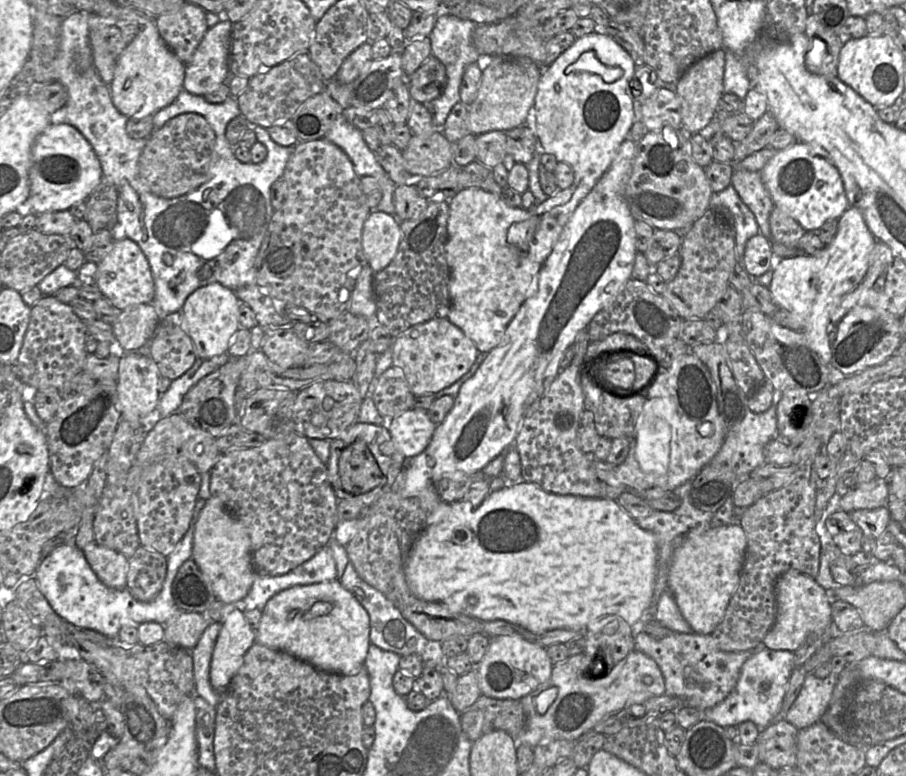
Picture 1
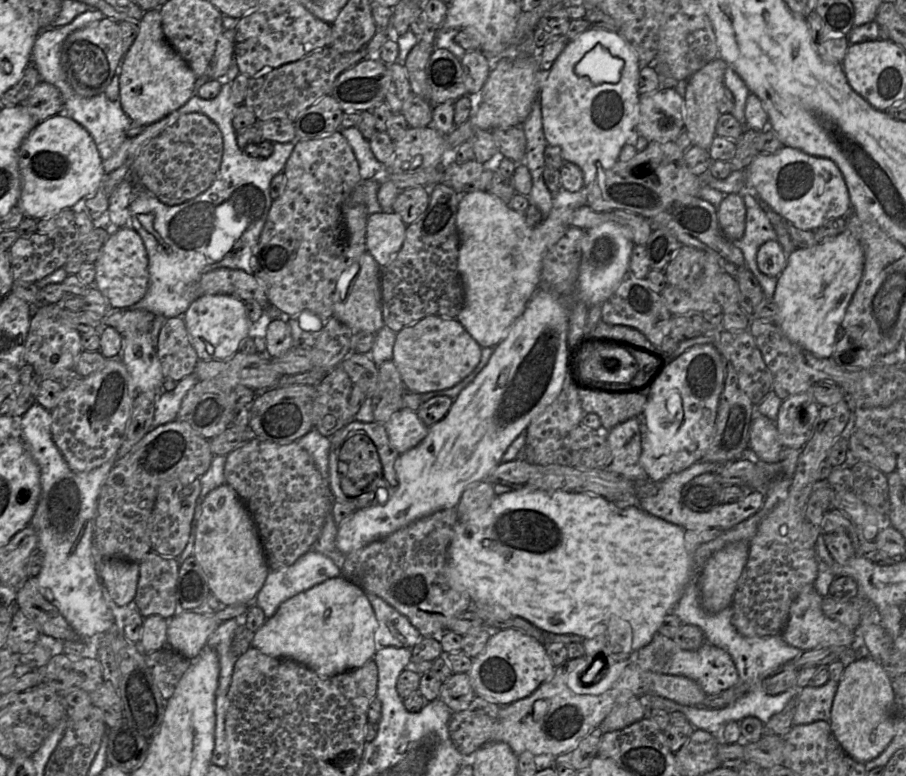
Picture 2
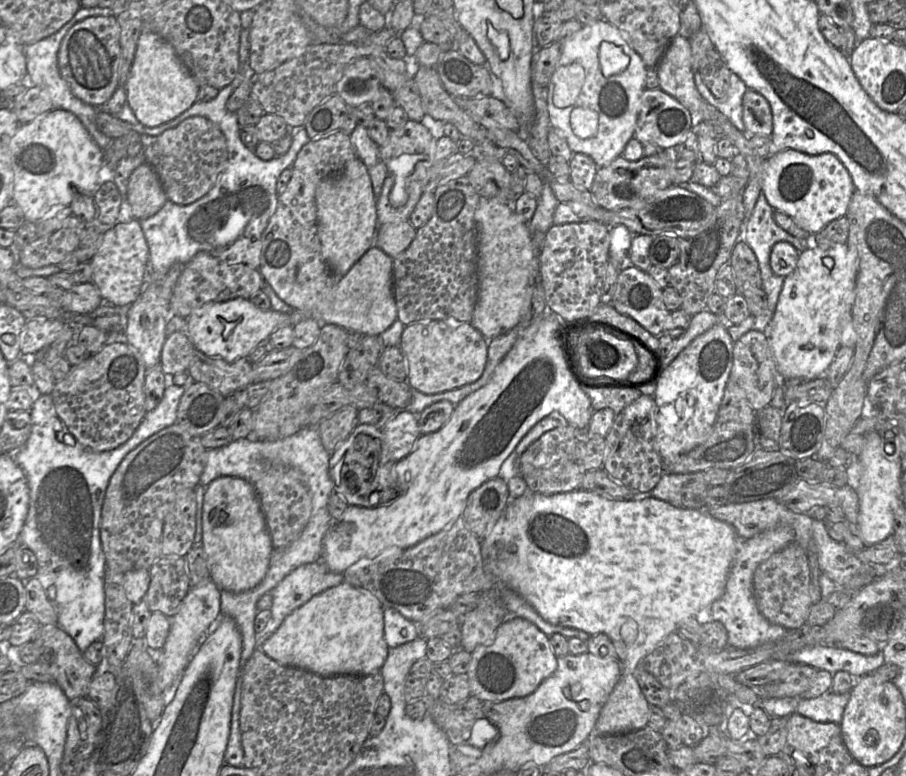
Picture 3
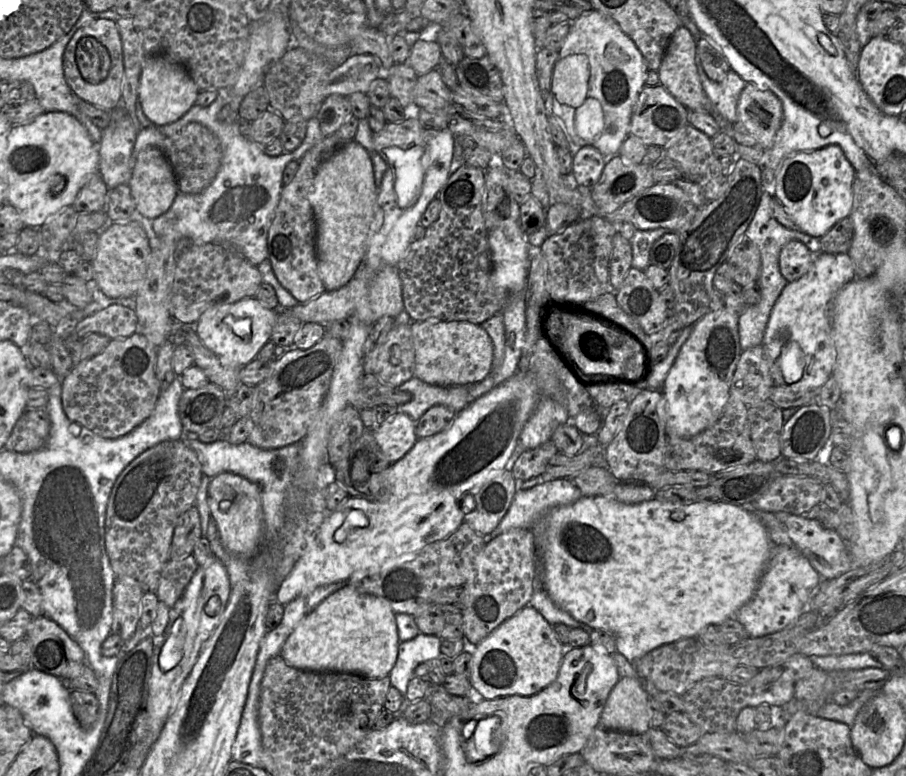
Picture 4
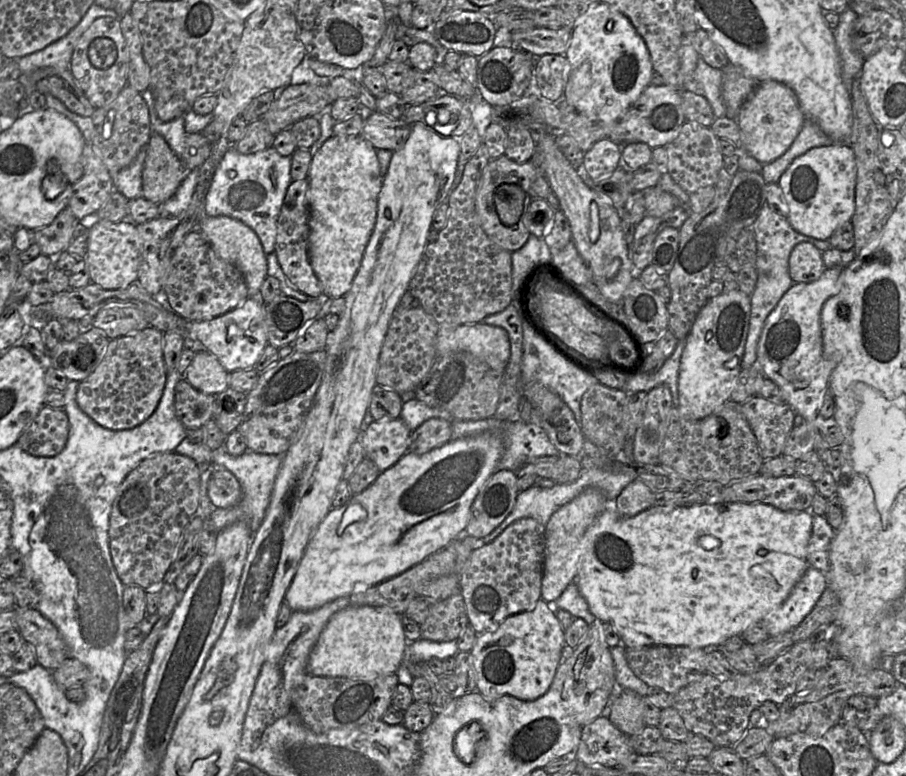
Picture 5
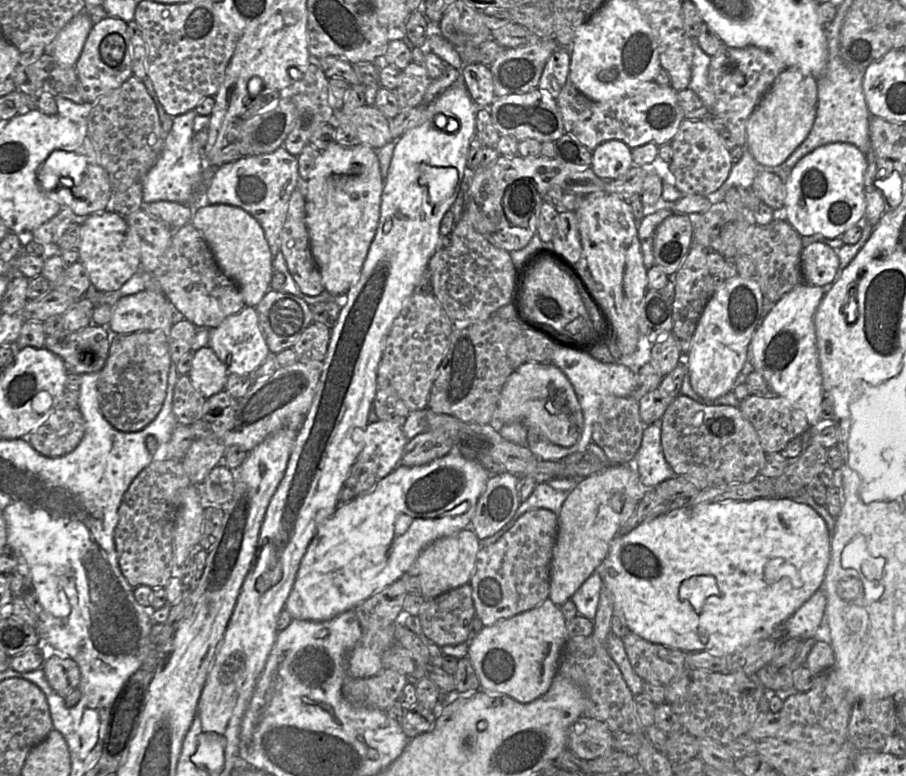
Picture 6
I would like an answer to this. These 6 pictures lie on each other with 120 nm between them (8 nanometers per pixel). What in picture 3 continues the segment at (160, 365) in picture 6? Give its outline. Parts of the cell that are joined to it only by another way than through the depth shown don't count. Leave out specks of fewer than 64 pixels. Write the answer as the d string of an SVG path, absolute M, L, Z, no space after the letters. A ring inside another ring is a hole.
M127 342L106 343L96 354L72 366L51 393L58 417L85 448L113 450L136 431L147 411L144 383L147 367L139 351Z

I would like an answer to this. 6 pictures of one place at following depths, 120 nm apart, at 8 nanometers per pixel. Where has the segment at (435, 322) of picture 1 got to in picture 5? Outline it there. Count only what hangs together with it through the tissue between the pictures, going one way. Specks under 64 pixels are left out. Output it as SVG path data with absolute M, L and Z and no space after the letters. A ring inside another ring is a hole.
M483 322L461 325L439 325L436 341L437 357L465 351L504 372L510 358L510 342L505 329Z

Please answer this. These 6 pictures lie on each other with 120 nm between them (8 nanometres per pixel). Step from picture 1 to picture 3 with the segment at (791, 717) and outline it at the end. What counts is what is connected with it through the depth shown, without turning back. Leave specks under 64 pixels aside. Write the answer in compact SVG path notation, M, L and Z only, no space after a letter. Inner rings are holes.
M829 691L817 698L799 698L795 713L818 723L840 725L850 692L835 694Z

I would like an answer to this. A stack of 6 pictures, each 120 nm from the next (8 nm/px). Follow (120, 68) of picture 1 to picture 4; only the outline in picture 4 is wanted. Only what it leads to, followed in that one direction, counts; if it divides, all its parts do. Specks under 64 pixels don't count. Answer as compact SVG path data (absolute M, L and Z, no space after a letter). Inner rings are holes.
M147 55L141 71L138 99L144 114L157 127L180 119L195 105L199 90L185 67L163 55Z

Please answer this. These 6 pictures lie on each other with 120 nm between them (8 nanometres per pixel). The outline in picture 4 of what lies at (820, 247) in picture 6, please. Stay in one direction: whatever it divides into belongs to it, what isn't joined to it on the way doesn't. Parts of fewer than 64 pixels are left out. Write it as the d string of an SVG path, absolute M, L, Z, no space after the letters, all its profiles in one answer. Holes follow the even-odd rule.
M790 241L779 255L780 272L788 282L795 281L809 271L813 259L814 254L802 242Z

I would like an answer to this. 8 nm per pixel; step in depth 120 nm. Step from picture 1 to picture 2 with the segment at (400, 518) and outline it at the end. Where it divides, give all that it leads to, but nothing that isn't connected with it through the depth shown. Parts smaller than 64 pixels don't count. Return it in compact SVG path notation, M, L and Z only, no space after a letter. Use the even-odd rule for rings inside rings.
M445 508L420 518L386 537L372 541L345 555L342 577L365 592L380 597L406 616L423 637L439 637L446 631L448 620L457 613L467 611L473 603L467 594L452 589L445 576L448 548L458 522L457 508Z

